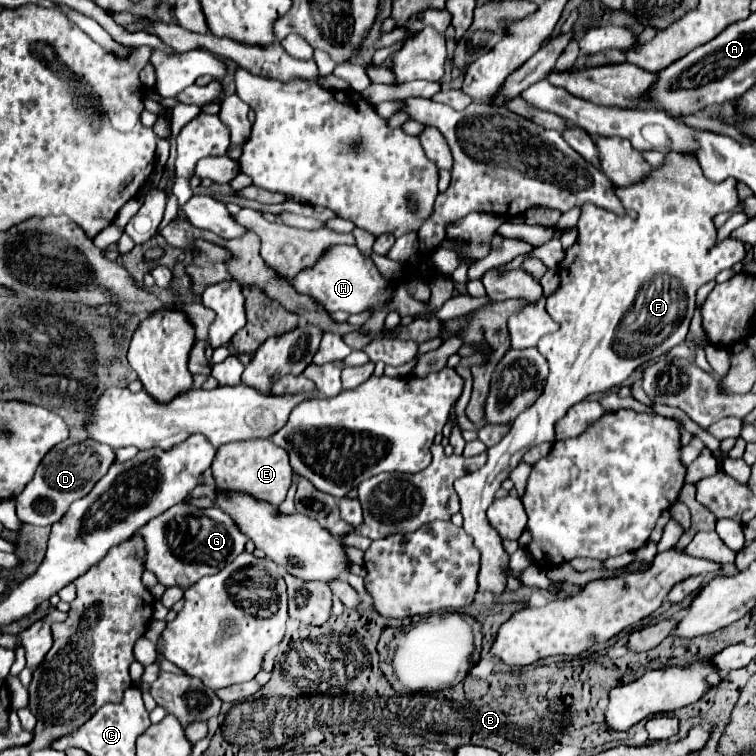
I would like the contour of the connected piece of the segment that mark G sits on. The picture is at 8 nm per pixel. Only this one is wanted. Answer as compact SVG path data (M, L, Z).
M176 504L162 516L150 520L150 524L140 528L138 534L146 540L146 568L156 574L160 584L180 586L182 590L230 564L230 560L244 552L244 544L248 540L224 510L216 506L182 508L182 504Z

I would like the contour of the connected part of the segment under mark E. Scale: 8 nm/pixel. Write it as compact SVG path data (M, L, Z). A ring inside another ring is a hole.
M242 440L238 444L224 444L218 448L212 462L212 474L222 494L248 494L256 500L280 506L294 482L294 472L288 464L288 452L270 440Z

